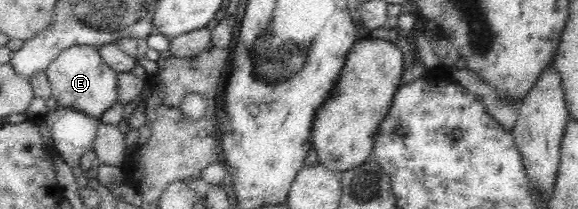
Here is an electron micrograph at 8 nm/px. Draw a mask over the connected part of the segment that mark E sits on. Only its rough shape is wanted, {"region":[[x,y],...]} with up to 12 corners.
{"region":[[71,46],[45,72],[59,108],[123,119],[117,72]]}

